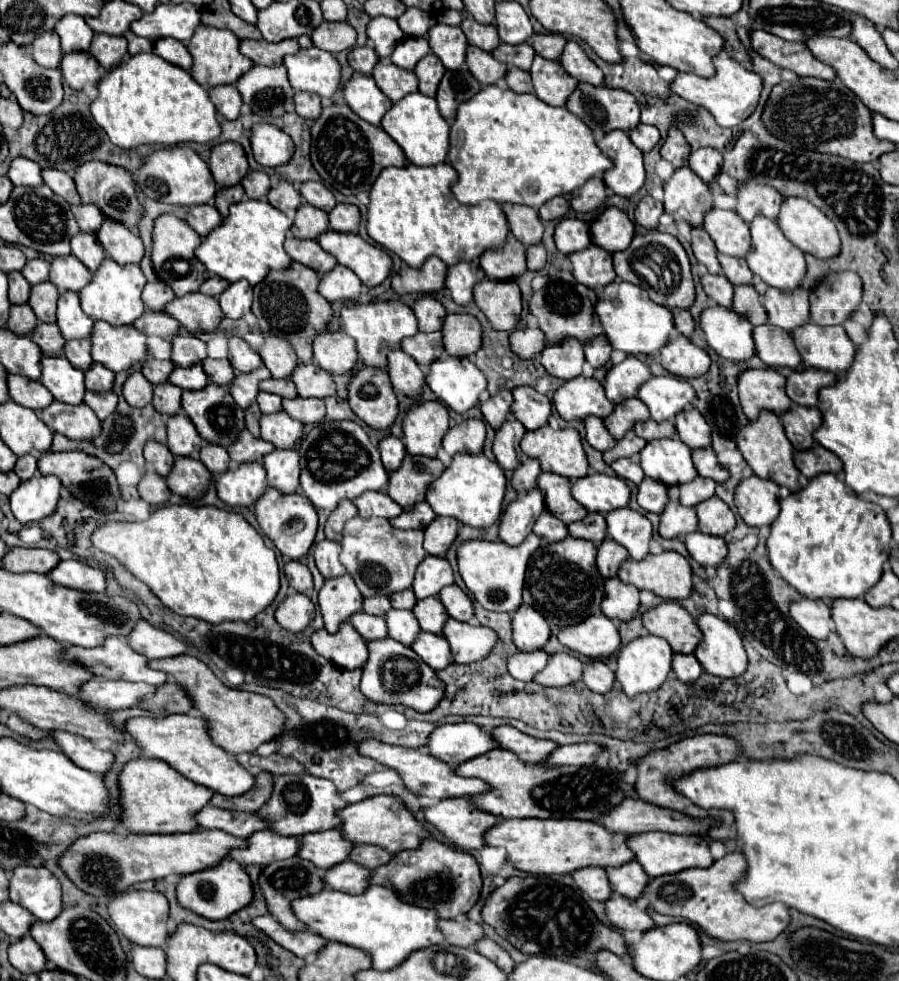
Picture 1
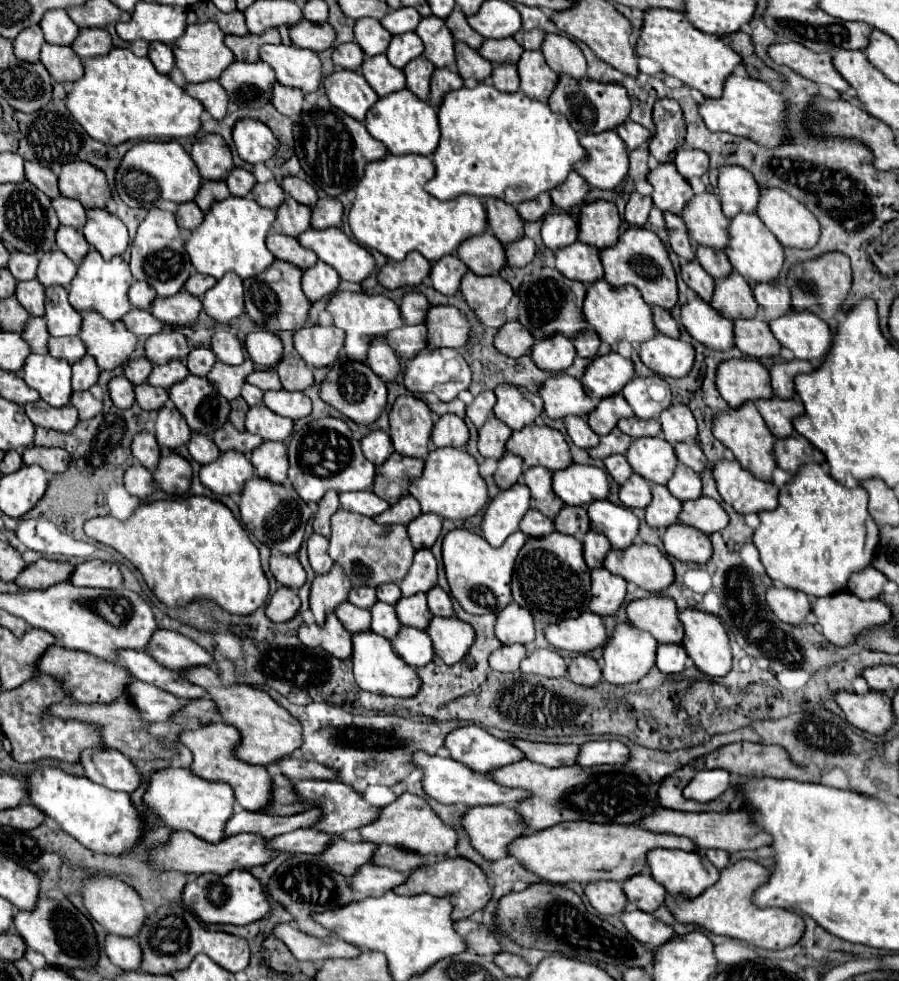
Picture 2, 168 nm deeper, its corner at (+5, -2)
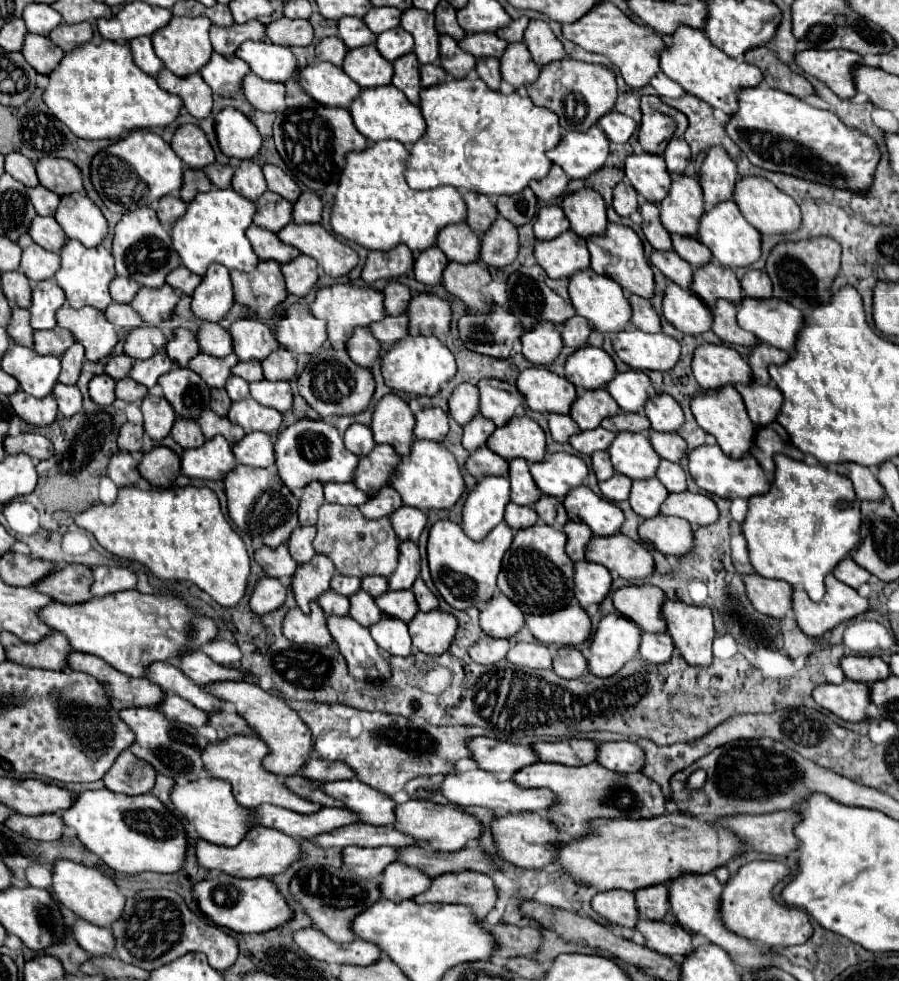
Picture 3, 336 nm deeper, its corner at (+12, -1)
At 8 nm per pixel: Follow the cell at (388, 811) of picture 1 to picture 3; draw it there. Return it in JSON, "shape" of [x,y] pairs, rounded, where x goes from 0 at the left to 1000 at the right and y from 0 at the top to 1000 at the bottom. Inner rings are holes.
{"shape":[[[452,817],[440,821],[438,825],[440,837],[438,845],[449,847],[449,851],[456,851],[458,855],[467,855],[476,859],[483,867],[509,867],[514,865],[523,855],[529,855],[534,851],[534,841],[527,833],[518,831],[514,825],[505,825],[501,821],[485,821],[481,817]]]}

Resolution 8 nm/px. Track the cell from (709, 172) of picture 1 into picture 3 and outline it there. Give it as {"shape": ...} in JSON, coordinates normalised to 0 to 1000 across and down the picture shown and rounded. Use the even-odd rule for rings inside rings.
{"shape":[[[750,142],[743,146],[741,154],[739,154],[739,162],[741,162],[741,170],[745,174],[745,178],[756,178],[763,174],[763,170],[768,168],[768,150],[761,142]]]}

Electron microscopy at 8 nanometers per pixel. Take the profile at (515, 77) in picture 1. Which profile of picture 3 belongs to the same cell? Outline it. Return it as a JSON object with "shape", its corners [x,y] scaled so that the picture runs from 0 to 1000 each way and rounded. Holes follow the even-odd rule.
{"shape":[[[545,58],[545,60],[534,60],[529,66],[529,72],[534,81],[545,89],[545,91],[556,91],[558,85],[558,74],[556,74],[556,62]]]}

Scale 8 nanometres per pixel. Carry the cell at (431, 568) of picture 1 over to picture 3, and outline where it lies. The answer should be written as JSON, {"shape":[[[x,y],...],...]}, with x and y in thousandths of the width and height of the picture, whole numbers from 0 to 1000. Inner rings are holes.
{"shape":[[[449,551],[449,554],[445,554],[443,580],[432,588],[432,596],[434,596],[436,602],[456,600],[465,586],[467,586],[467,564],[465,564],[465,558],[458,551]]]}

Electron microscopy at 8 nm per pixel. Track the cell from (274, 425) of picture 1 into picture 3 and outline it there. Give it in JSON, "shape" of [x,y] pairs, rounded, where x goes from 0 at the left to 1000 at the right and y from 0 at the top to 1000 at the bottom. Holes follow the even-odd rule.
{"shape":[[[280,405],[258,411],[258,415],[254,419],[254,427],[258,431],[267,433],[274,441],[278,441],[278,439],[305,441],[314,433],[314,421],[285,411]]]}

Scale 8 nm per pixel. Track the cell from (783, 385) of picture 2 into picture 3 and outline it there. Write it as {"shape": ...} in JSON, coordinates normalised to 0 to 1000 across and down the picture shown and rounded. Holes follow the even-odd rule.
{"shape":[[[845,350],[839,354],[832,370],[836,374],[836,382],[839,382],[839,388],[843,392],[857,392],[859,390],[859,384],[854,382],[854,374],[857,372],[872,372],[874,368],[879,366],[879,362],[870,356],[863,356],[863,354],[857,354],[852,350]]]}

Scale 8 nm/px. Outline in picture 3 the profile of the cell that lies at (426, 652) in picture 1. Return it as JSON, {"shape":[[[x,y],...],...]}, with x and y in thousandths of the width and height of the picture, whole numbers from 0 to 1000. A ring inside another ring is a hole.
{"shape":[[[427,627],[423,635],[412,639],[412,645],[420,660],[427,662],[429,666],[443,670],[458,668],[458,651],[454,645],[454,637],[447,635],[445,631],[434,631]]]}

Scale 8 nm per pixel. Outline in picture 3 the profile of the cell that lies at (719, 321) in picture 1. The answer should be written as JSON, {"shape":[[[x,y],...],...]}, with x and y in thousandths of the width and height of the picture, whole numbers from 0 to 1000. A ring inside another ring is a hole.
{"shape":[[[745,288],[739,301],[739,323],[759,339],[763,341],[779,341],[790,337],[792,333],[792,319],[790,315],[776,305],[770,297]]]}

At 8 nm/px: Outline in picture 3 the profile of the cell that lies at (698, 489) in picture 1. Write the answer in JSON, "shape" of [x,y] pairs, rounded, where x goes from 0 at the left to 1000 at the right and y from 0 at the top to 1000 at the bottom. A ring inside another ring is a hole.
{"shape":[[[736,468],[730,486],[736,490],[736,494],[745,503],[759,503],[759,501],[763,501],[763,484],[761,484],[761,480],[759,480],[759,476],[754,472]]]}

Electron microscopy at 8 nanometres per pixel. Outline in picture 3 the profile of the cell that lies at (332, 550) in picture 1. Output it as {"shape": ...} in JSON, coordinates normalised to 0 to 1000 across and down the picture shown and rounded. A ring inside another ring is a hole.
{"shape":[[[329,537],[325,541],[320,560],[323,560],[325,570],[331,572],[334,576],[345,574],[349,570],[349,566],[352,566],[352,562],[347,558],[349,547],[352,547],[352,537]]]}

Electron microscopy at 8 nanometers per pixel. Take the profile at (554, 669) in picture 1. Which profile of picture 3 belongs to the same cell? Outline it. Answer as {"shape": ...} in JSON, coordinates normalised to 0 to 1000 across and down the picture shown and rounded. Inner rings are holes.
{"shape":[[[572,655],[563,668],[563,672],[578,680],[594,680],[594,682],[612,682],[614,668],[607,657],[601,655]]]}

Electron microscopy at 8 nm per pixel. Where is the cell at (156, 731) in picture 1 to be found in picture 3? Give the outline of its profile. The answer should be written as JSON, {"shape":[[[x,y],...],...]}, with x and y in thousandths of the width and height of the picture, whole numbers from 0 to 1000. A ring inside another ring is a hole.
{"shape":[[[256,749],[249,755],[231,757],[222,768],[225,768],[227,786],[236,792],[254,796],[258,800],[258,808],[260,808],[263,817],[274,825],[283,825],[291,819],[316,823],[316,825],[323,825],[329,829],[347,829],[347,827],[356,825],[356,821],[345,819],[345,817],[327,810],[325,806],[318,806],[318,800],[309,798],[309,792],[291,782],[291,774],[296,772],[298,761],[294,761],[291,753],[287,753],[283,749]]]}

